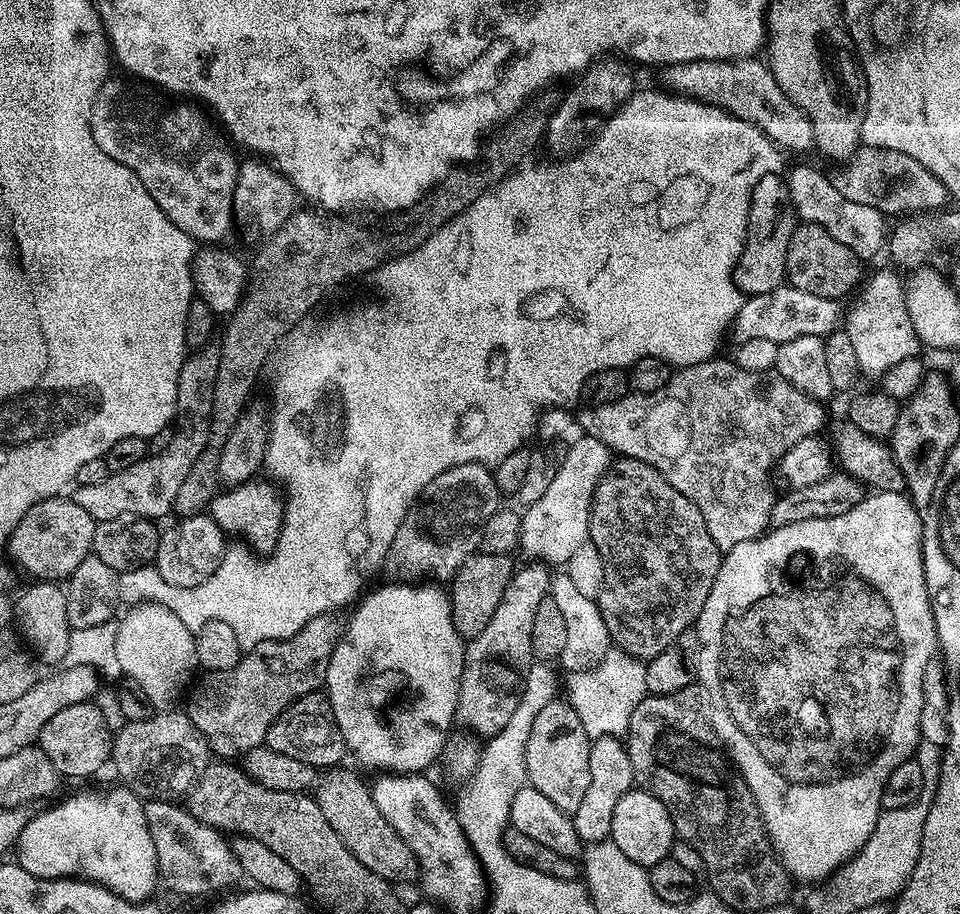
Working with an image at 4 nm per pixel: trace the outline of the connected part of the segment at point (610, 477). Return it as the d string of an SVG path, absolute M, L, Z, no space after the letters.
M627 458L617 459L611 465L610 470L604 473L599 486L596 487L596 492L592 495L592 513L588 519L588 540L596 547L598 554L602 554L602 562L604 563L602 590L597 594L595 602L600 608L602 622L606 622L608 639L619 651L626 653L628 656L635 656L637 660L645 662L653 660L655 656L662 654L662 650L666 650L681 639L687 633L684 631L687 628L689 631L700 619L702 606L706 606L706 598L710 598L714 578L718 578L722 550L714 542L714 538L710 538L710 530L706 530L702 510L698 510L698 506L694 506L694 502L690 502L690 498L678 494L678 490L674 490L674 486L670 486L670 482L666 482L666 478L661 472L654 470L654 466L650 466L641 460Z

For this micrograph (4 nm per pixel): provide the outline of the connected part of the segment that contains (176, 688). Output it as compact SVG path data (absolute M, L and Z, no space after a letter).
M151 602L139 603L129 607L124 617L119 617L117 626L117 662L121 673L128 675L133 685L139 688L148 702L149 709L167 712L177 707L176 699L185 695L189 687L188 679L192 671L197 671L196 637L193 629L188 628L173 612L161 604Z

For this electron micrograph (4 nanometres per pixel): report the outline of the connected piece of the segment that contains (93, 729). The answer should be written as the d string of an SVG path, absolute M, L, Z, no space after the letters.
M85 702L66 706L50 718L40 731L38 746L54 762L54 770L64 776L92 776L103 764L109 763L112 755L113 733L108 730L102 712L95 703Z

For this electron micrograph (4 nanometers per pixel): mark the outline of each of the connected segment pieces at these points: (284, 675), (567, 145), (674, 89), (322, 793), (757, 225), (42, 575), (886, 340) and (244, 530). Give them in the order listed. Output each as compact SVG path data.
M332 614L319 616L306 622L306 626L302 626L302 630L298 630L298 634L294 634L288 640L271 640L259 644L256 648L247 649L241 655L238 666L225 672L208 672L205 680L196 689L191 689L193 692L192 697L191 692L187 697L189 700L186 714L192 725L200 731L200 735L208 741L209 749L215 755L216 752L220 755L217 757L240 758L250 749L261 747L268 727L298 698L317 691L323 685L330 654L334 654L334 646L342 631L341 621L338 622L336 619Z
M604 58L591 65L577 79L581 80L565 94L564 101L553 110L552 116L550 112L546 120L546 145L548 144L549 150L553 152L553 157L575 156L616 113L616 109L632 97L634 85L631 70L633 71L623 59Z
M763 59L699 60L667 65L663 72L663 87L667 91L677 96L688 96L691 100L701 100L704 104L713 104L731 116L758 126L785 153L804 152L816 143L810 118L785 94L782 86L778 86L771 68Z
M343 767L327 769L319 777L314 788L314 799L322 810L322 818L330 822L330 830L342 838L346 850L383 880L397 882L396 880L415 881L418 876L416 859L406 846L406 842L396 833L394 826L382 818L378 806L372 797L372 789L367 783L363 784L352 772L343 772Z
M766 174L766 178L758 178L752 195L748 198L748 214L740 261L732 271L732 281L745 297L770 294L770 290L785 283L786 250L790 246L790 238L797 223L798 217L792 208L787 179L780 174Z
M63 495L52 496L49 500L38 502L20 516L18 526L7 533L8 556L19 571L32 576L33 581L50 580L53 582L67 581L68 577L78 570L78 562L82 562L92 552L97 521L82 510L71 498Z
M884 270L874 273L869 278L868 285L866 280L859 289L860 297L853 302L849 312L847 309L842 320L843 331L847 332L850 342L854 345L858 366L865 377L883 377L884 373L898 366L898 362L913 359L917 355L916 351L921 351L922 348L906 310L905 285L895 276L897 273L892 272Z
M253 478L244 484L233 484L217 491L210 503L212 520L225 534L237 532L246 541L247 547L253 553L271 553L280 536L280 527L284 521L284 501L282 492L271 479Z

